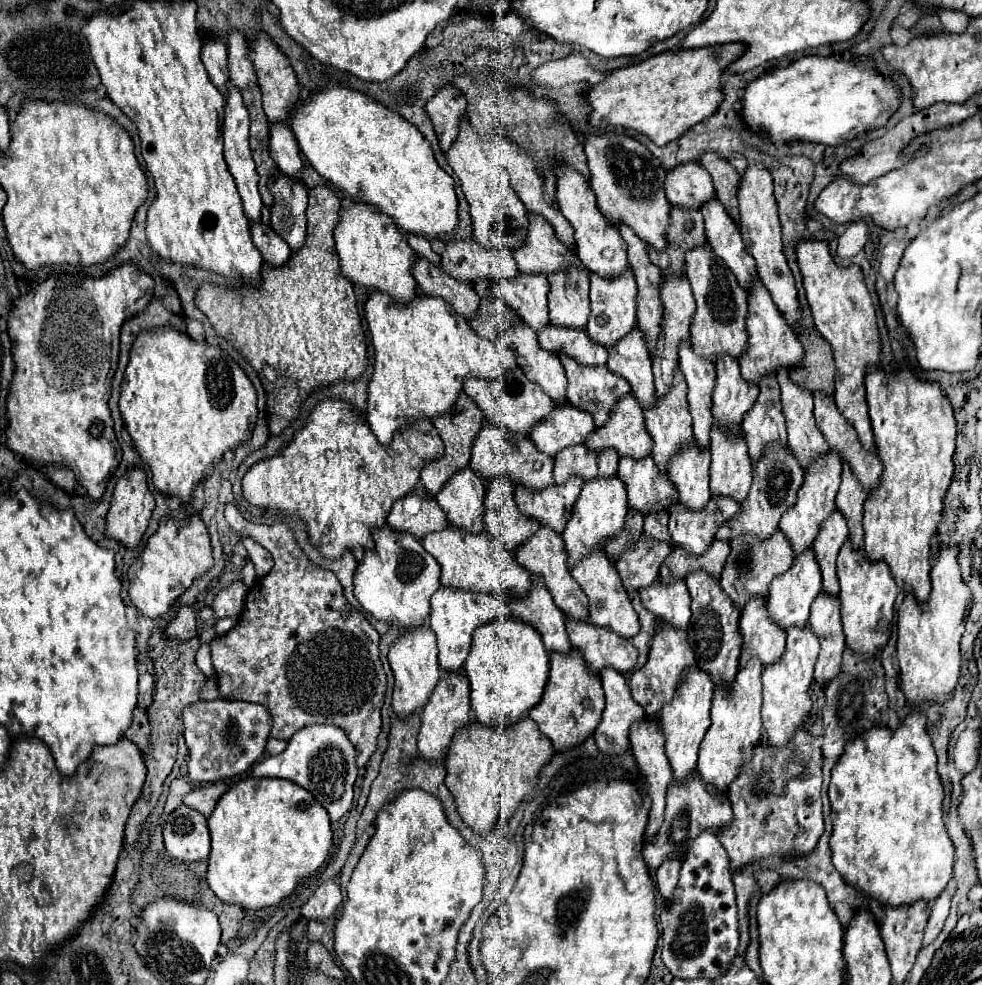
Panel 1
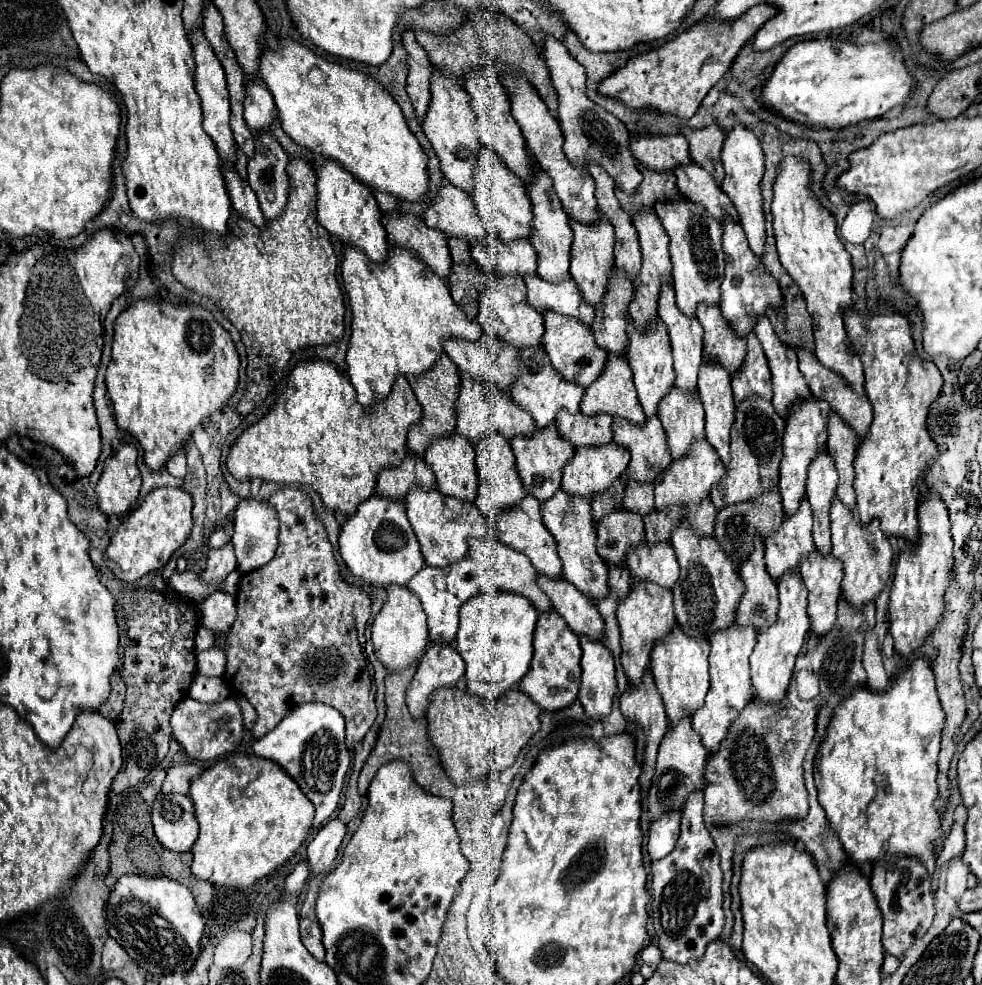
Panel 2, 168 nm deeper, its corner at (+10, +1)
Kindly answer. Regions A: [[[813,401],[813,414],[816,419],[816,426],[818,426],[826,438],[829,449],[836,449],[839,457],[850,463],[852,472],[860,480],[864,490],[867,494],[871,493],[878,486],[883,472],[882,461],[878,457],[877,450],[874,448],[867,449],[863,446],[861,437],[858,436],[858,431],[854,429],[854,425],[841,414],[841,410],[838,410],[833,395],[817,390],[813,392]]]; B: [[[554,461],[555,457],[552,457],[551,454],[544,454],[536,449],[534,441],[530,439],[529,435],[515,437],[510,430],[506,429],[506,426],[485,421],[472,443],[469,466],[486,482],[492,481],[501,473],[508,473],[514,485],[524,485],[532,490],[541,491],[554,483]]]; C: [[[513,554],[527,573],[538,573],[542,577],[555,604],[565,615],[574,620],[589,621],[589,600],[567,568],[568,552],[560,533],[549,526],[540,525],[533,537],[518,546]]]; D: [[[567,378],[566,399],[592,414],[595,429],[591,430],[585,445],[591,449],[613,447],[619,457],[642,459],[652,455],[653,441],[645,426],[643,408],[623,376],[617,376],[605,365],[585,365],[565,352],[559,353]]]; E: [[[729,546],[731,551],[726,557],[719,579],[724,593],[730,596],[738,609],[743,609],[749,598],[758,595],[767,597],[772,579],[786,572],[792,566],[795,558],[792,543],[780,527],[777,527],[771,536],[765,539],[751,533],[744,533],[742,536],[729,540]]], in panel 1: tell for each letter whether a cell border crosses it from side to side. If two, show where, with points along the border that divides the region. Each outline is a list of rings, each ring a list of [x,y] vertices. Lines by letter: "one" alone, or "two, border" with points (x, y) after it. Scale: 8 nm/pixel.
A: one
B: one
C: one
D: two, border (630, 391), (624, 393), (615, 402), (603, 424), (595, 427)
E: one

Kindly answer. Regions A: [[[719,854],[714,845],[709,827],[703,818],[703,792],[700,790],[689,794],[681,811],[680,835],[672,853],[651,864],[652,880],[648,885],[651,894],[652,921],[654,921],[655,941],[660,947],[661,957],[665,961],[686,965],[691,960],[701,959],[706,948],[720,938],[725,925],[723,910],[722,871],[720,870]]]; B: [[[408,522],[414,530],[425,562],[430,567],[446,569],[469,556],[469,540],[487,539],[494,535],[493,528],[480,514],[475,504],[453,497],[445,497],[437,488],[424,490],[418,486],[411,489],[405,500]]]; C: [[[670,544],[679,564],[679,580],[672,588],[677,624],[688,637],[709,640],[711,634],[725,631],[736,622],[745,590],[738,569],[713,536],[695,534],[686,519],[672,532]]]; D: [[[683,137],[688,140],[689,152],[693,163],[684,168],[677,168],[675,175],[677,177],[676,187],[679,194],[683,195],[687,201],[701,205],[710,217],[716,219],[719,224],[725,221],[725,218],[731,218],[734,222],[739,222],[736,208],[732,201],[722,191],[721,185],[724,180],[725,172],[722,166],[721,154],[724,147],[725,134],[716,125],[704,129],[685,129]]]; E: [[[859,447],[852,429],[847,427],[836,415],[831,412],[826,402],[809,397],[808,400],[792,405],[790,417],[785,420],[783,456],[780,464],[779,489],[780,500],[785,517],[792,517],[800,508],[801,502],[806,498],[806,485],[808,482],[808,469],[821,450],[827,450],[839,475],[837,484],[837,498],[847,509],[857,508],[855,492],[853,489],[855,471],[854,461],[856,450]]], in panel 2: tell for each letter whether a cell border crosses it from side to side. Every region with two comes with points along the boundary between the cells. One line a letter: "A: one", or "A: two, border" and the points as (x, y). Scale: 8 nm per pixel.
A: one
B: one
C: one
D: two, border (693, 161), (703, 168), (720, 186)
E: two, border (830, 411), (827, 420), (828, 438), (826, 448)

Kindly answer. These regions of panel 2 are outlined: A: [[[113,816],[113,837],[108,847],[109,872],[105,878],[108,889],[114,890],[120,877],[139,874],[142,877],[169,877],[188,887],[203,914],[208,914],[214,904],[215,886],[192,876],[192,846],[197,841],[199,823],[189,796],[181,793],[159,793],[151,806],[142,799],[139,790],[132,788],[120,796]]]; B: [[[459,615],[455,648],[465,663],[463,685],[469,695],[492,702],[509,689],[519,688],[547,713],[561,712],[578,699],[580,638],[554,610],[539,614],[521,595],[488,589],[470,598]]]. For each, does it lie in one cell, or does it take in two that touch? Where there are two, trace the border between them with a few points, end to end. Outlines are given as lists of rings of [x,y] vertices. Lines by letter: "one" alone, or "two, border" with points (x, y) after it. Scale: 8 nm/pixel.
A: two, border (151, 806), (150, 821), (156, 839), (169, 850), (190, 851)
B: two, border (539, 614), (533, 631), (533, 655), (527, 672), (517, 683), (518, 687)

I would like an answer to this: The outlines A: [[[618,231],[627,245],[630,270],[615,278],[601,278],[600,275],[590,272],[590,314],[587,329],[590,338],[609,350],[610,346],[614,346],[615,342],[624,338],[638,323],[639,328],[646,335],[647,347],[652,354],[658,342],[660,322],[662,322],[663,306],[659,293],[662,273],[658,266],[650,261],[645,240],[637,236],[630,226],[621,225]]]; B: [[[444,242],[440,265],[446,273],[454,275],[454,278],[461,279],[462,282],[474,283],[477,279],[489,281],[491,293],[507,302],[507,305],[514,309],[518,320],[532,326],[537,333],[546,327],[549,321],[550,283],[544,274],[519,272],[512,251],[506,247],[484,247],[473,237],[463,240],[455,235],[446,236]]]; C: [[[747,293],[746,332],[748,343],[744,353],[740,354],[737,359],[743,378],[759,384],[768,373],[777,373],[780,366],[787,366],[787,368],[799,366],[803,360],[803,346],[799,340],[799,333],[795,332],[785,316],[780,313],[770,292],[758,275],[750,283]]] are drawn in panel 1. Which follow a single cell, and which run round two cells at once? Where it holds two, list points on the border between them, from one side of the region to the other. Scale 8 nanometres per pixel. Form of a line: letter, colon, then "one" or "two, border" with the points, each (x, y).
A: two, border (630, 269), (636, 286), (635, 315), (637, 322)
B: two, border (519, 272), (513, 277), (495, 279), (491, 283)
C: one

